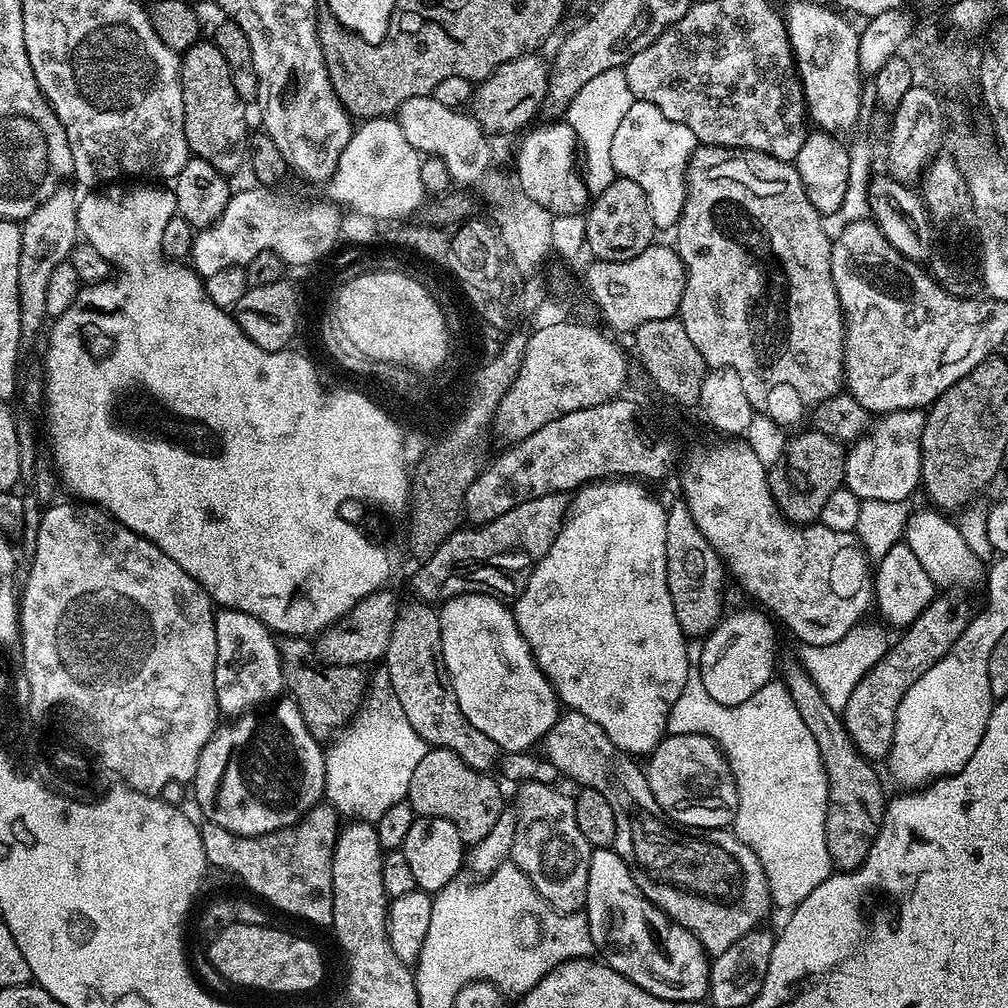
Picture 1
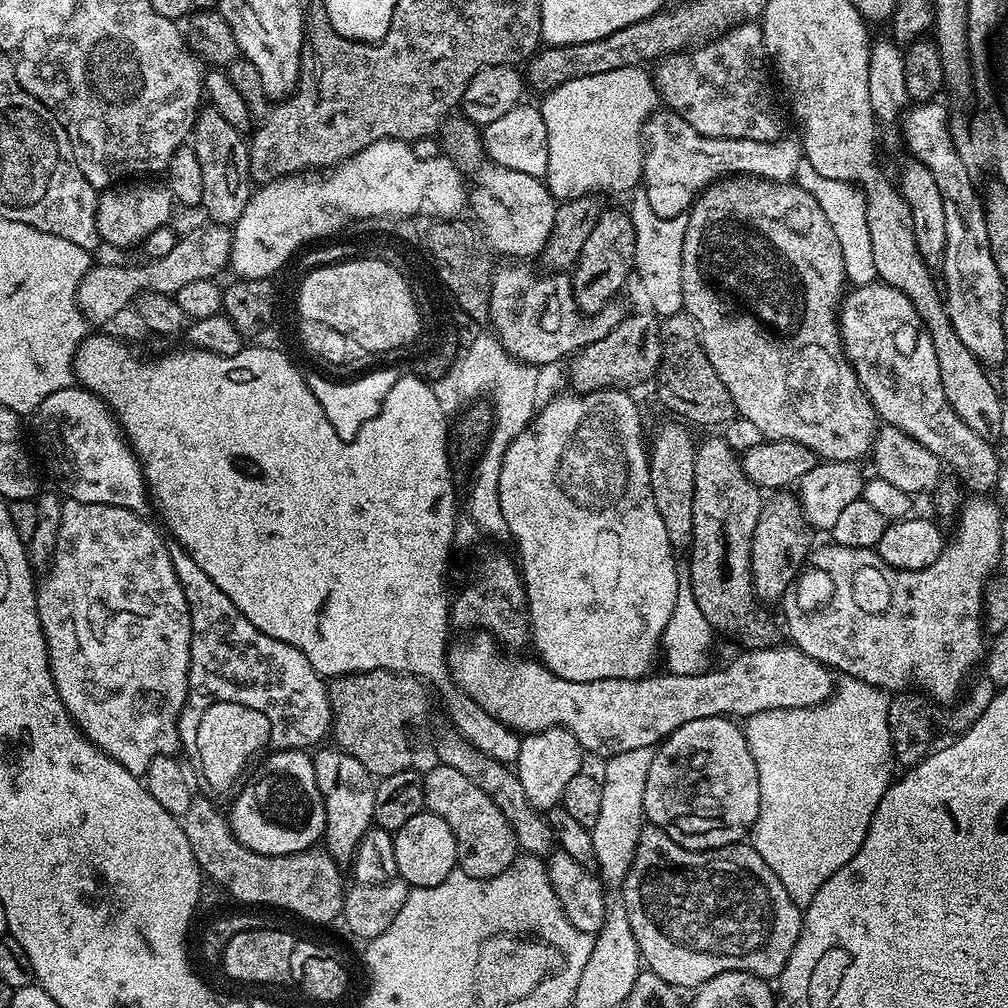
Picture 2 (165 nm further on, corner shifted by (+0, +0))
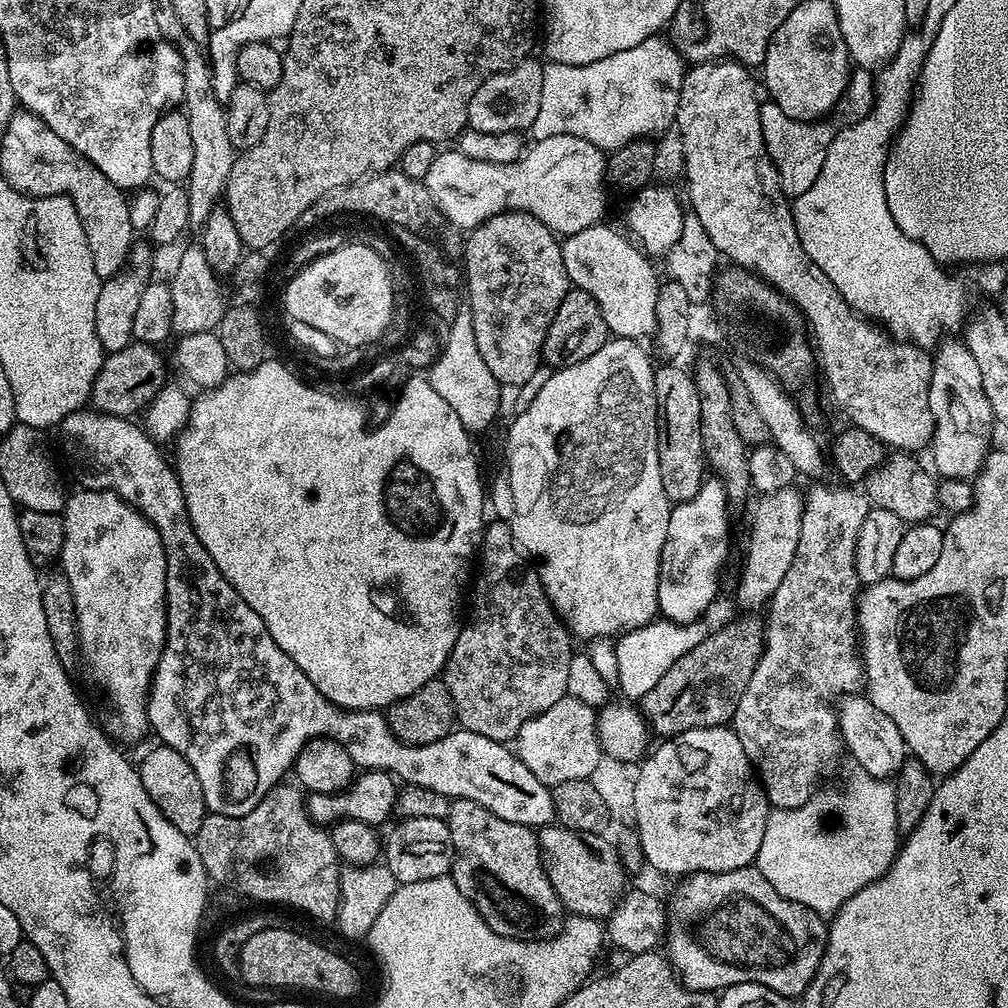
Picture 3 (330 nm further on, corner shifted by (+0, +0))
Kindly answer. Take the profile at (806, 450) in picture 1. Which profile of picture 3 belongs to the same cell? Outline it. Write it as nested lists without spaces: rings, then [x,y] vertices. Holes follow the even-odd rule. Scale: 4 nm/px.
[[[740,614],[737,620],[729,622],[725,628],[709,631],[706,638],[702,638],[702,642],[698,642],[698,646],[694,646],[694,650],[690,650],[690,654],[682,654],[682,658],[678,658],[678,662],[674,662],[674,666],[670,666],[670,670],[666,670],[666,674],[662,674],[662,678],[658,682],[658,686],[654,686],[654,690],[650,690],[642,698],[642,715],[648,722],[648,727],[653,733],[657,732],[657,737],[667,738],[670,736],[677,736],[691,728],[718,728],[721,726],[731,725],[734,718],[734,710],[738,710],[738,702],[742,702],[742,694],[746,694],[746,686],[750,686],[750,678],[754,674],[754,670],[758,666],[758,658],[764,649],[764,630],[766,627],[765,621],[760,620],[759,615],[756,614]]]

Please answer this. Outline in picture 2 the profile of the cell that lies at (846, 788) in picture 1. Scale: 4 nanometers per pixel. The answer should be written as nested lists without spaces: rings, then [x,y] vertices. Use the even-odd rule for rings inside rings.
[[[716,434],[699,441],[694,462],[690,586],[706,622],[710,622],[717,633],[725,632],[741,640],[745,649],[771,648],[777,643],[776,624],[768,617],[764,609],[767,607],[758,603],[752,585],[750,550],[761,507],[761,489],[743,472],[741,457],[724,441],[723,435]]]

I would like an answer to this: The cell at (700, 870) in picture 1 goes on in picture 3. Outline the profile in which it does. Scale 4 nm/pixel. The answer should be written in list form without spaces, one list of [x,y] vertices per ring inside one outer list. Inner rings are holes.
[[[755,866],[725,872],[694,872],[679,881],[672,896],[674,913],[666,920],[666,955],[681,984],[691,992],[719,993],[735,984],[761,984],[778,994],[799,998],[816,977],[828,941],[825,917],[788,901]]]

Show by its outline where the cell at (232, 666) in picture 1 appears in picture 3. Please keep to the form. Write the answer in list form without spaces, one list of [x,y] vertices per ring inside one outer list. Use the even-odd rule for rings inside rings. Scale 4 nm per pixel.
[[[83,408],[69,414],[62,421],[60,431],[62,431],[62,442],[72,468],[72,474],[79,483],[77,485],[81,489],[92,488],[96,492],[118,494],[118,498],[122,498],[131,508],[138,510],[158,530],[158,538],[162,542],[162,550],[166,554],[168,625],[166,626],[164,649],[158,658],[156,672],[152,675],[152,686],[148,689],[148,726],[153,733],[156,731],[156,740],[161,745],[172,747],[179,754],[185,756],[186,762],[190,762],[190,766],[194,766],[194,774],[198,774],[198,782],[202,782],[204,807],[209,813],[222,814],[223,816],[250,814],[250,810],[254,810],[254,806],[258,806],[258,802],[262,802],[262,798],[266,798],[269,790],[285,779],[284,771],[287,768],[289,771],[295,765],[299,751],[306,746],[308,740],[316,737],[328,737],[341,743],[346,748],[346,752],[350,754],[350,758],[356,764],[357,769],[387,772],[395,777],[397,781],[404,784],[413,784],[414,786],[426,786],[426,790],[438,790],[438,794],[452,800],[478,802],[478,806],[486,806],[486,810],[498,814],[498,818],[506,818],[506,822],[518,822],[527,828],[539,830],[544,827],[546,818],[555,817],[556,811],[552,801],[552,788],[542,783],[538,778],[534,778],[534,774],[530,774],[530,770],[526,770],[526,766],[520,761],[519,755],[507,743],[482,738],[482,734],[453,730],[450,735],[438,742],[403,744],[390,730],[388,717],[383,711],[354,712],[346,708],[340,708],[334,702],[327,700],[316,689],[314,682],[310,682],[310,678],[306,678],[306,674],[302,674],[302,670],[298,670],[298,666],[294,666],[294,662],[280,649],[278,642],[274,642],[274,638],[270,638],[270,630],[266,630],[266,622],[262,622],[262,618],[258,618],[258,614],[254,610],[250,610],[250,606],[246,606],[246,602],[238,594],[238,590],[234,590],[234,586],[230,586],[230,582],[226,582],[226,578],[218,570],[218,566],[214,566],[214,558],[210,558],[210,554],[206,554],[206,546],[202,546],[202,542],[198,542],[198,534],[194,534],[194,526],[190,522],[190,514],[186,510],[186,498],[182,494],[182,486],[180,485],[180,479],[176,477],[175,467],[170,463],[169,457],[167,460],[160,453],[161,445],[153,440],[151,435],[139,423],[136,423],[137,425],[132,423],[136,422],[123,416],[108,416],[105,412]]]

